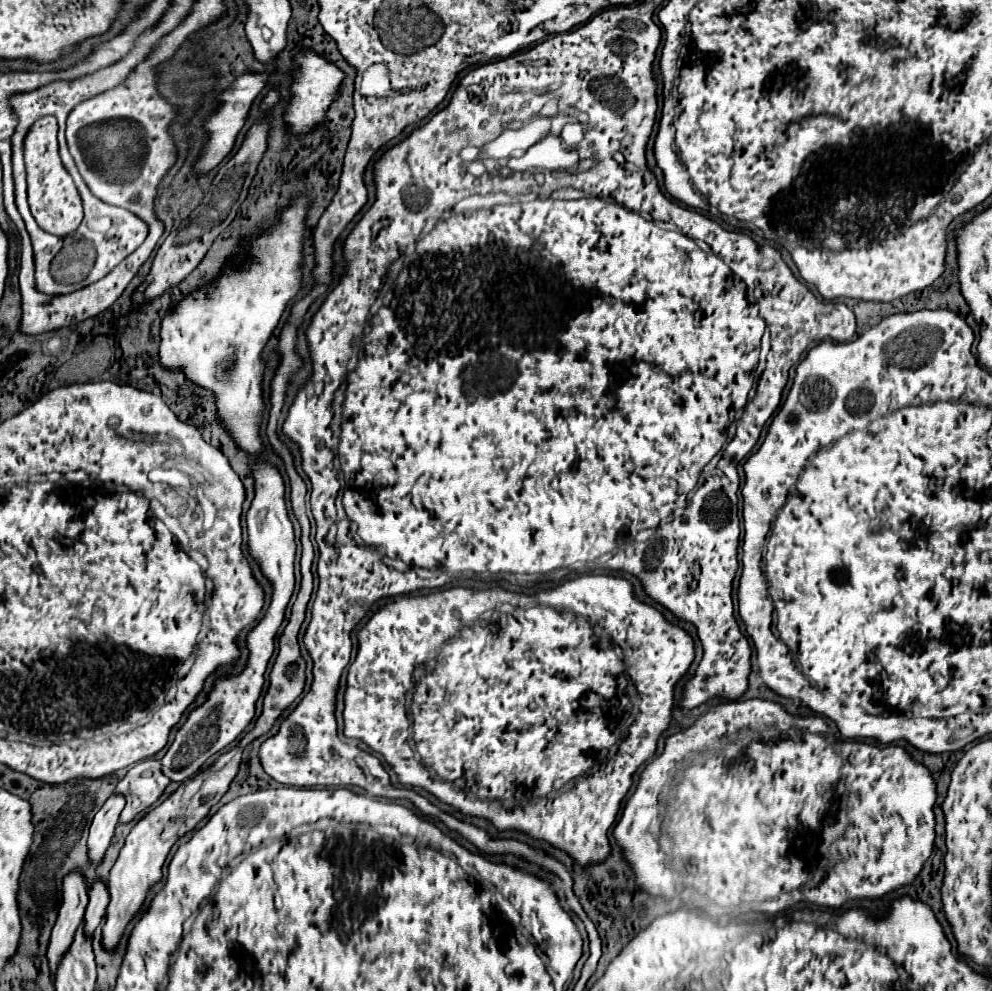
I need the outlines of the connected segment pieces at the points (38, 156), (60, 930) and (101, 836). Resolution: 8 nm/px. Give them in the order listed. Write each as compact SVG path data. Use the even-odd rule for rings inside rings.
M41 116L31 124L23 142L23 156L27 168L27 202L35 222L41 230L59 238L73 234L83 220L83 204L69 172L63 168L59 158L55 116Z
M79 870L69 872L63 878L61 908L59 908L57 922L55 922L53 932L51 932L51 944L47 950L51 974L55 974L55 968L59 964L59 956L63 956L63 952L67 952L67 948L71 946L75 928L83 920L83 914L85 914L85 908L89 902L87 890L89 890L87 878Z
M111 794L107 798L107 802L103 804L103 808L95 814L91 832L89 832L89 840L87 840L91 862L95 862L95 864L101 862L101 858L113 838L113 832L119 822L119 814L121 814L123 806L125 806L125 798L121 794Z

